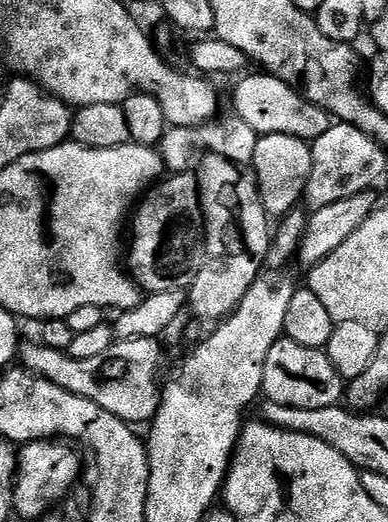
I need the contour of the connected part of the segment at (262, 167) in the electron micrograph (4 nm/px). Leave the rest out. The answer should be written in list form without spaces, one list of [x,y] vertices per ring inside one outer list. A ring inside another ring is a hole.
[[[267,134],[258,136],[251,145],[252,172],[257,178],[257,190],[265,213],[270,219],[286,217],[291,210],[302,204],[307,179],[311,175],[313,150],[310,142],[295,135]]]

